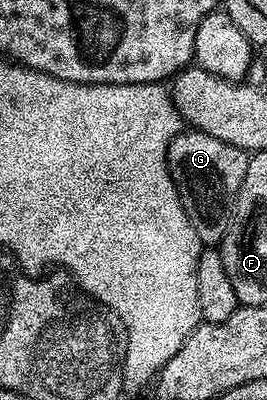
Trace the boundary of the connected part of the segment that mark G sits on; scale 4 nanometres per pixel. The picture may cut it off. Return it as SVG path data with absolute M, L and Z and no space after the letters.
M185 129L171 141L167 161L179 201L183 201L183 209L202 244L220 244L233 221L237 194L241 192L243 177L247 177L249 155L235 145L227 145L227 141L219 141L219 137L211 137L196 129Z

